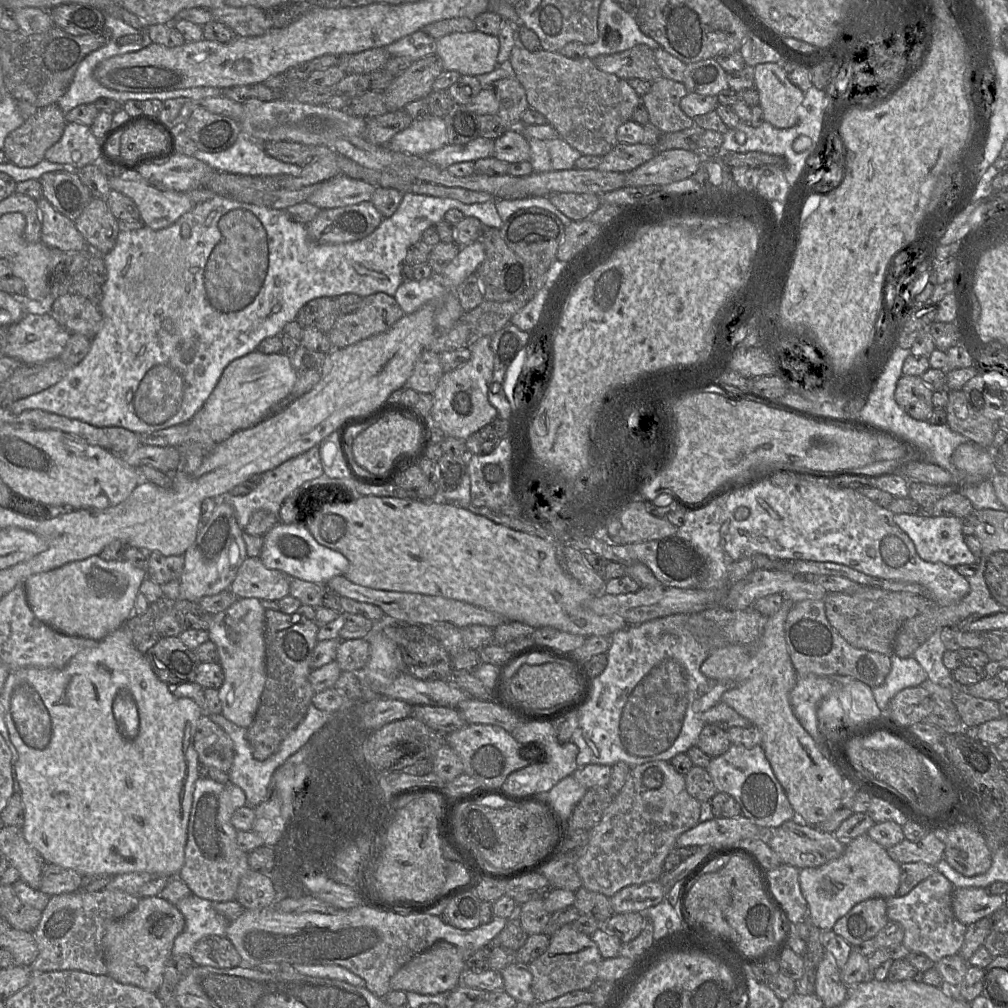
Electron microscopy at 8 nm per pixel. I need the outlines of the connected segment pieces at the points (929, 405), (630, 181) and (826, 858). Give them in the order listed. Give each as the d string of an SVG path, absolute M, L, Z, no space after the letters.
M902 375L895 390L895 400L911 417L927 421L934 410L933 391L921 376Z
M684 149L657 152L646 163L626 175L626 186L668 185L692 177L702 157Z
M795 814L795 817L775 829L767 830L767 844L779 856L782 864L800 869L817 868L839 858L845 849L845 842L833 833L823 832L814 826L807 825Z

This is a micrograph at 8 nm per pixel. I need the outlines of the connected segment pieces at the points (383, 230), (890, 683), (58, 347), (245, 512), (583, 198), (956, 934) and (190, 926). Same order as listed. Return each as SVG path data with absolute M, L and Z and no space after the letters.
M406 192L403 193L396 212L391 217L384 218L380 225L367 237L341 244L318 244L310 240L306 226L291 220L285 210L272 209L216 195L209 200L196 204L167 228L153 230L148 226L144 226L138 230L119 231L116 245L103 255L106 267L106 281L102 286L99 302L103 323L100 330L93 337L87 355L76 366L69 368L63 379L55 385L16 400L10 403L8 407L14 414L19 414L25 410L39 409L77 419L96 427L122 427L136 434L154 432L189 422L204 406L228 364L237 358L256 351L258 345L265 338L281 335L284 326L288 322L296 320L299 310L309 301L319 297L336 298L346 293L367 297L374 293L384 292L394 297L397 288L404 281L401 275L401 267L408 248L420 241L422 233L428 227L435 226L442 221L445 213L450 209L459 210L465 217L477 218L484 228L490 227L500 230L504 223L498 214L495 201L465 204L452 198L439 198Z
M895 654L891 658L891 671L884 683L872 689L879 709L886 713L889 701L901 690L920 686L928 679L927 673L913 657L900 658Z
M50 312L27 313L22 320L11 324L5 354L18 360L22 365L43 363L59 358L70 337L71 333L58 323Z
M318 444L310 448L308 451L287 460L278 467L261 474L259 476L258 485L249 494L230 496L229 493L226 493L219 501L227 501L233 506L237 522L242 529L247 526L252 514L258 510L265 510L276 515L279 521L279 511L283 501L296 490L310 488L308 482L323 474L324 472Z
M559 192L547 197L572 221L585 220L600 207L600 196L596 194Z
M935 871L906 895L885 899L888 919L902 925L904 929L902 945L910 952L920 952L934 963L946 956L958 953L967 926L959 922L953 913L954 890L952 883L940 872Z
M194 894L175 907L185 919L183 931L175 938L171 956L190 955L193 947L207 936L225 937L228 920L213 907L213 902Z

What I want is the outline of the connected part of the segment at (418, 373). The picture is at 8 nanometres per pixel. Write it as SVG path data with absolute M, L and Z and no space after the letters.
M425 349L419 356L406 387L418 393L433 393L444 374L440 354Z

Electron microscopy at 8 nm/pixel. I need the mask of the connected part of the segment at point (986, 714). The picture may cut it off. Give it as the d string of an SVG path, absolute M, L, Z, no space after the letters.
M954 687L953 703L956 706L961 723L967 730L1000 718L999 702L970 695L967 687Z

